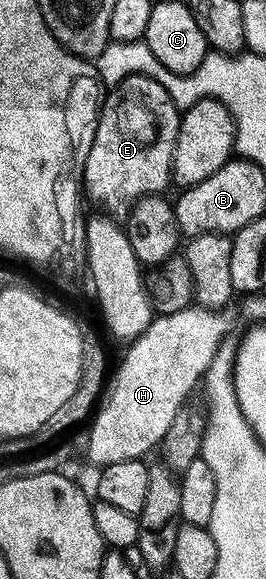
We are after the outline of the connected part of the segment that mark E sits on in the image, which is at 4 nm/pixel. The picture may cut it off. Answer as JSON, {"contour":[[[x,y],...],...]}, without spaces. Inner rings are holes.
{"contour":[[[141,73],[123,77],[109,93],[112,94],[103,98],[100,116],[96,119],[94,143],[90,143],[90,155],[84,164],[82,189],[87,200],[89,197],[100,208],[97,210],[113,219],[124,219],[139,197],[163,194],[164,188],[170,185],[182,110],[170,99],[170,91],[166,91],[162,83],[143,77]]]}

